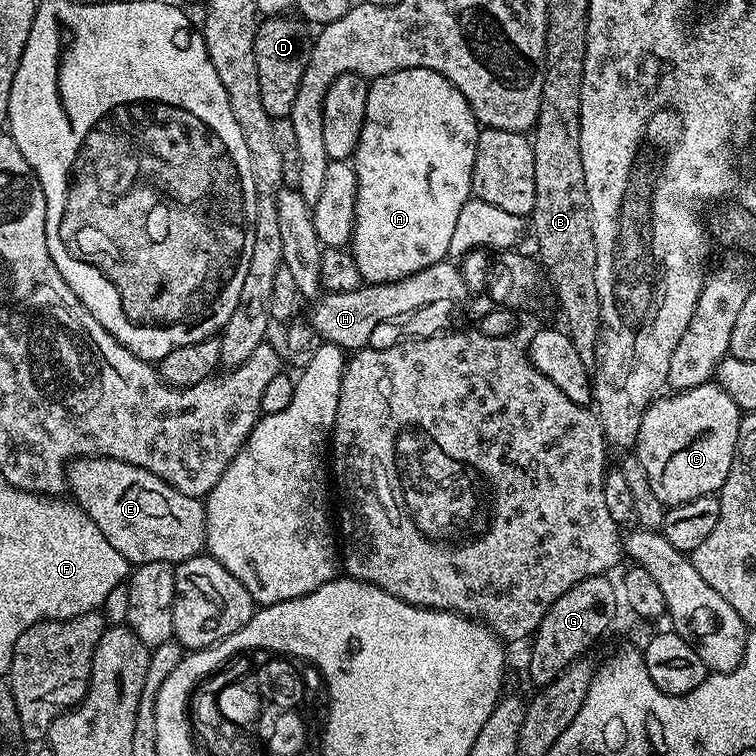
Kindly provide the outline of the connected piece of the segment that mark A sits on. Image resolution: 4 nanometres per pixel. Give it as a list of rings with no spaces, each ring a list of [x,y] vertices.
[[[400,68],[397,72],[387,72],[385,76],[377,76],[371,81],[366,102],[364,125],[360,131],[360,141],[356,143],[354,167],[356,170],[356,217],[352,223],[352,239],[350,251],[354,262],[358,264],[361,281],[369,284],[389,284],[402,278],[410,278],[410,274],[418,274],[418,270],[426,270],[426,266],[447,261],[449,259],[450,237],[454,234],[454,225],[458,223],[458,213],[472,196],[472,171],[474,170],[474,154],[476,139],[481,129],[468,99],[455,88],[442,74],[429,68]]]

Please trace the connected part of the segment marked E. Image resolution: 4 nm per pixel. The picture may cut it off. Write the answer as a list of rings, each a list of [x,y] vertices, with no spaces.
[[[82,456],[67,465],[66,486],[70,492],[72,490],[71,499],[91,518],[94,526],[102,530],[106,542],[110,542],[110,546],[114,546],[114,550],[118,550],[118,554],[122,554],[129,565],[166,562],[175,566],[205,551],[204,500],[174,490],[174,486],[150,474],[150,470],[142,470],[142,466],[134,466],[130,462],[122,462],[109,456]]]

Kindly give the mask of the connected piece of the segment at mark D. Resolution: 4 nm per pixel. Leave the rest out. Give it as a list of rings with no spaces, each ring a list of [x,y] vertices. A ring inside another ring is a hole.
[[[268,18],[259,25],[256,34],[256,65],[258,66],[258,82],[262,94],[262,106],[266,114],[273,118],[291,117],[294,98],[298,94],[300,79],[314,43],[308,37],[309,25],[303,19],[284,20],[288,18]]]

